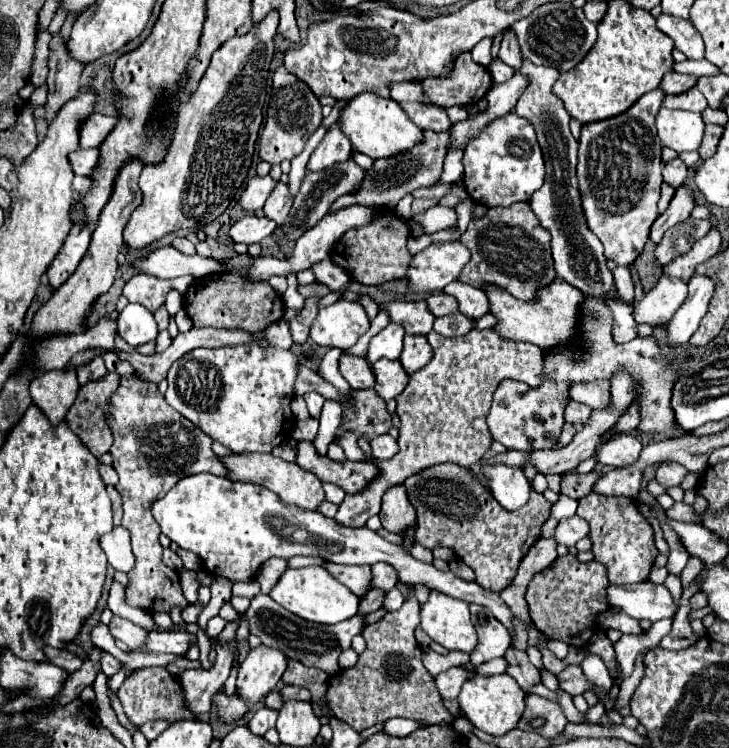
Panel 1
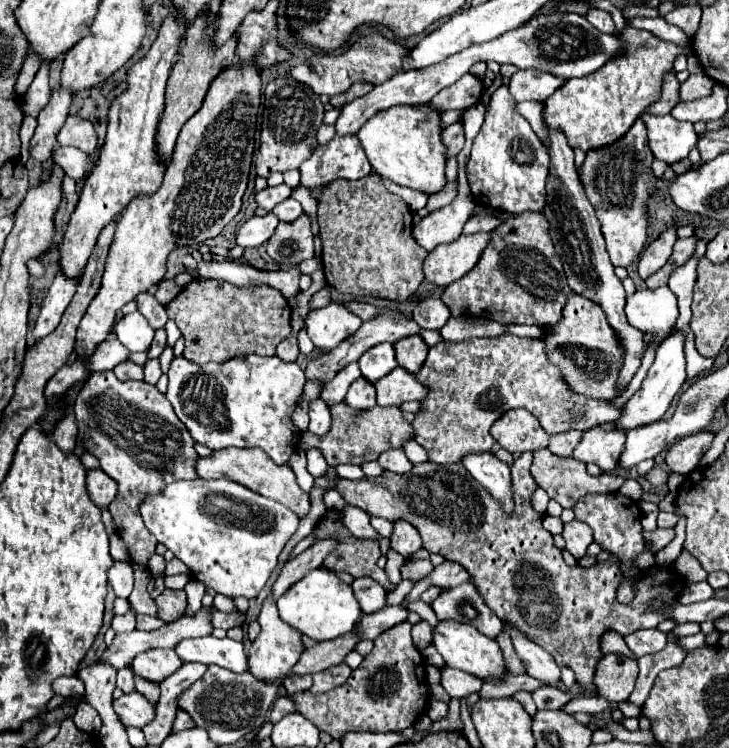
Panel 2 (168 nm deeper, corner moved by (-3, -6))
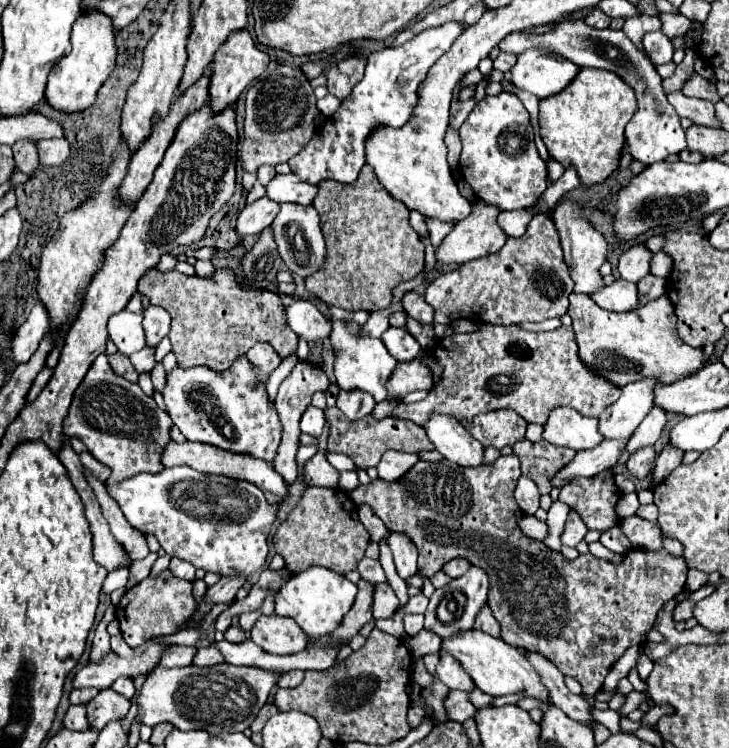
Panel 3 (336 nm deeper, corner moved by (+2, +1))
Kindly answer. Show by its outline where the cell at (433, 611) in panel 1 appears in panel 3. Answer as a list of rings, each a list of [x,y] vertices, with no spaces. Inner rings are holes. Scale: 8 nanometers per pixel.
[[[469,629],[469,631],[459,631],[449,639],[443,639],[441,651],[453,655],[463,665],[463,669],[473,677],[475,685],[489,695],[499,697],[499,695],[523,691],[527,697],[539,697],[539,699],[549,697],[545,685],[541,683],[537,671],[531,667],[525,655],[519,649],[509,647],[503,639],[495,639],[479,629]]]

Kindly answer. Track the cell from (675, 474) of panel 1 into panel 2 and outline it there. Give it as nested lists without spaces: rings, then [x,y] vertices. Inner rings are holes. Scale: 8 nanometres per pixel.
[[[652,468],[648,474],[646,474],[646,480],[652,484],[652,486],[662,486],[668,482],[668,472],[660,470],[660,468]]]

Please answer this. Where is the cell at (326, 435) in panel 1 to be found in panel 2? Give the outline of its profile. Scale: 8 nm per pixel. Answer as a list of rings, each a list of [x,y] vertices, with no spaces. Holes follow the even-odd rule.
[[[312,448],[312,450],[308,450],[308,464],[306,464],[306,470],[312,474],[312,476],[322,476],[322,474],[326,474],[326,470],[328,470],[328,464],[326,464],[326,460],[324,460],[324,456],[316,450],[316,448]]]

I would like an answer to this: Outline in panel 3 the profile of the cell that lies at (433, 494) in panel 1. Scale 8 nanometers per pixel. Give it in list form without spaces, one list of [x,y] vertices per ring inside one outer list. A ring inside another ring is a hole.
[[[517,455],[499,457],[491,465],[473,469],[457,467],[457,463],[449,463],[447,459],[437,463],[417,461],[405,473],[405,479],[385,483],[385,479],[377,477],[367,485],[355,487],[349,495],[359,507],[369,505],[391,531],[403,531],[411,537],[419,549],[419,569],[423,569],[427,577],[437,573],[443,563],[455,557],[463,557],[471,565],[481,567],[491,583],[487,605],[501,623],[501,639],[511,647],[543,653],[563,675],[577,679],[583,687],[583,695],[591,699],[601,689],[613,663],[631,645],[645,643],[645,633],[653,629],[657,611],[685,589],[687,565],[683,557],[673,557],[665,549],[633,549],[625,553],[619,565],[597,559],[591,553],[579,555],[575,561],[567,561],[561,553],[551,551],[543,541],[535,541],[521,531],[519,521],[523,511],[513,499],[519,477],[521,471]]]

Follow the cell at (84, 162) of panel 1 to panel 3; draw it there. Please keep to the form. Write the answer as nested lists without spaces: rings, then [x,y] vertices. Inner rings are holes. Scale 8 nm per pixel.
[[[47,139],[39,143],[39,161],[47,167],[61,167],[69,157],[67,139]]]

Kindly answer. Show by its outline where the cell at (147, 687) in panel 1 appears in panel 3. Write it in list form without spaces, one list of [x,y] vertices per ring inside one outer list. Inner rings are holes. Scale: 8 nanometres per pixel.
[[[105,689],[87,703],[87,717],[91,727],[103,729],[109,721],[123,719],[129,713],[129,707],[131,707],[129,699],[117,695],[113,689]]]

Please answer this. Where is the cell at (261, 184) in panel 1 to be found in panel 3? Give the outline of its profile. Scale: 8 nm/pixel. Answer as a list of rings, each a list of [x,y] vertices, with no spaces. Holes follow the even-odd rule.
[[[275,175],[267,189],[267,197],[277,203],[299,203],[299,205],[311,205],[317,195],[317,185],[303,183],[297,175]]]

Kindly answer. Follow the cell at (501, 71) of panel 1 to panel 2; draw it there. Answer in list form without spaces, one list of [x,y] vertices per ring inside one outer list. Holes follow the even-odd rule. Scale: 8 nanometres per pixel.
[[[503,84],[492,94],[484,124],[472,140],[466,172],[474,202],[494,210],[510,210],[514,214],[542,212],[546,202],[548,170],[548,150],[536,138],[528,120],[516,112],[516,100],[510,96],[508,85]]]

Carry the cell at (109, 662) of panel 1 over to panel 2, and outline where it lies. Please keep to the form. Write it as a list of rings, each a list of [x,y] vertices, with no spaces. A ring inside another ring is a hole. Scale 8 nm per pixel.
[[[130,668],[118,670],[118,682],[116,682],[116,686],[118,686],[124,694],[130,694],[130,692],[136,690],[136,688],[134,688],[134,674],[132,674]]]

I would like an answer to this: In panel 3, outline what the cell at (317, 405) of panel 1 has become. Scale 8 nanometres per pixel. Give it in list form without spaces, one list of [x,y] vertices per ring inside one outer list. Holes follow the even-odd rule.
[[[309,405],[301,417],[301,431],[309,433],[313,437],[319,437],[325,429],[325,415],[321,409]]]

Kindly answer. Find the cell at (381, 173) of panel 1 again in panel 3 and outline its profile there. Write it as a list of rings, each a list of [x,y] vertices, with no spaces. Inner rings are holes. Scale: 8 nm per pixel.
[[[469,99],[469,101],[453,101],[449,127],[451,127],[451,129],[459,129],[459,127],[463,125],[463,121],[467,119],[467,115],[471,113],[473,107],[475,107],[475,101],[473,101],[473,99]]]

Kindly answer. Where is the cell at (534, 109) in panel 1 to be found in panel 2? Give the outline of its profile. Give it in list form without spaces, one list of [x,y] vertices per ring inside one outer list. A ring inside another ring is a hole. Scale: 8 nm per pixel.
[[[548,130],[550,134],[550,178],[546,184],[546,210],[542,212],[546,216],[546,220],[550,222],[550,236],[554,238],[554,246],[562,258],[570,288],[594,302],[598,302],[602,306],[602,310],[608,316],[610,326],[614,326],[614,330],[618,330],[618,336],[622,338],[622,344],[626,346],[626,358],[624,358],[624,368],[622,368],[622,378],[620,378],[620,388],[626,388],[630,384],[630,380],[634,378],[640,360],[642,360],[642,350],[644,350],[644,342],[642,342],[642,332],[634,330],[628,320],[626,314],[622,310],[622,302],[626,300],[622,282],[616,278],[614,274],[614,266],[608,258],[606,246],[604,246],[604,236],[600,232],[600,222],[594,214],[592,204],[588,202],[584,188],[580,184],[578,172],[574,168],[574,152],[566,142],[566,136],[560,130]]]

